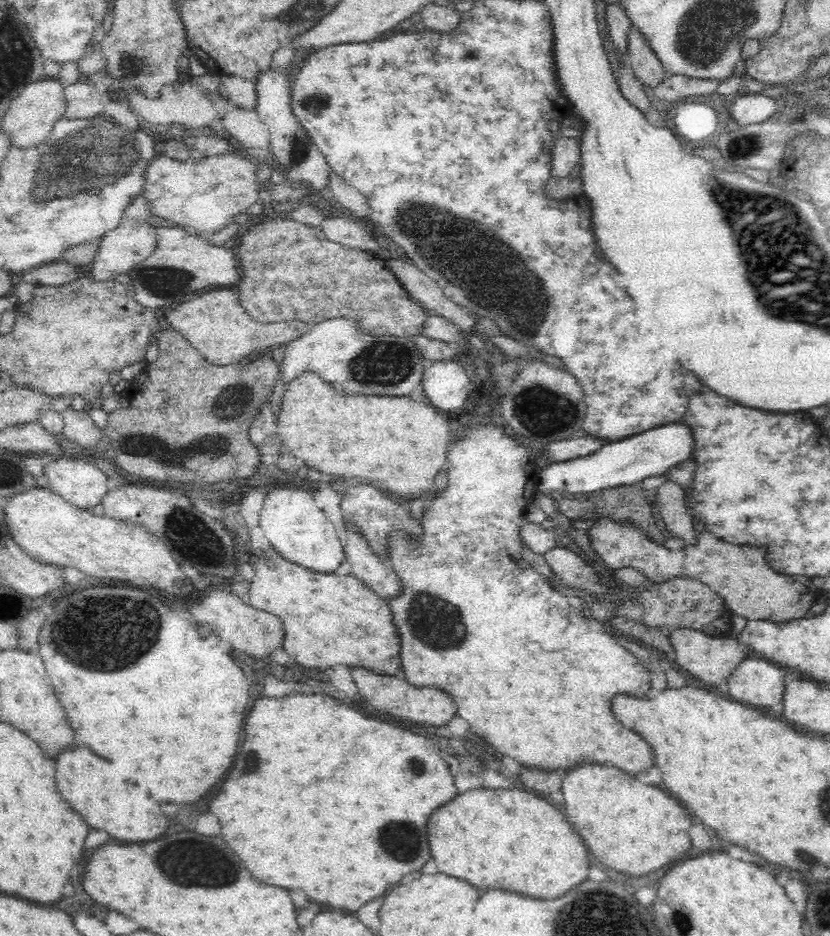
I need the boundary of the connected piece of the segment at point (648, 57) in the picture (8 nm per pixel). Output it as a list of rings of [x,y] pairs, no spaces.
[[[631,24],[626,52],[629,54],[631,67],[643,86],[655,89],[668,78],[660,59],[647,44],[644,35]]]

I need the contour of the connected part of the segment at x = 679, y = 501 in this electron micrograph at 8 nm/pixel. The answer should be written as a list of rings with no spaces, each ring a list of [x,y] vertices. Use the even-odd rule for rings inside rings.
[[[670,480],[657,489],[655,511],[659,511],[665,529],[670,535],[681,538],[686,545],[696,544],[698,529],[694,526],[690,514],[686,512],[684,490]]]

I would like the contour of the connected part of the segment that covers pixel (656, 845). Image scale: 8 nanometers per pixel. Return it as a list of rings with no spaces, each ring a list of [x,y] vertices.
[[[578,764],[578,768],[566,772],[561,790],[566,820],[590,850],[592,861],[606,862],[602,867],[607,870],[640,878],[685,859],[686,852],[692,848],[688,836],[692,820],[686,810],[666,792],[648,788],[619,768],[607,764]]]

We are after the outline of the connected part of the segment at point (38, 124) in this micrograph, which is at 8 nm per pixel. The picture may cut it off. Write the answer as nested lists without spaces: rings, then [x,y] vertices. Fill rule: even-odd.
[[[44,78],[27,84],[26,88],[12,101],[1,122],[1,129],[11,138],[11,146],[30,148],[43,143],[50,135],[54,124],[63,118],[66,108],[65,90],[60,81]]]

